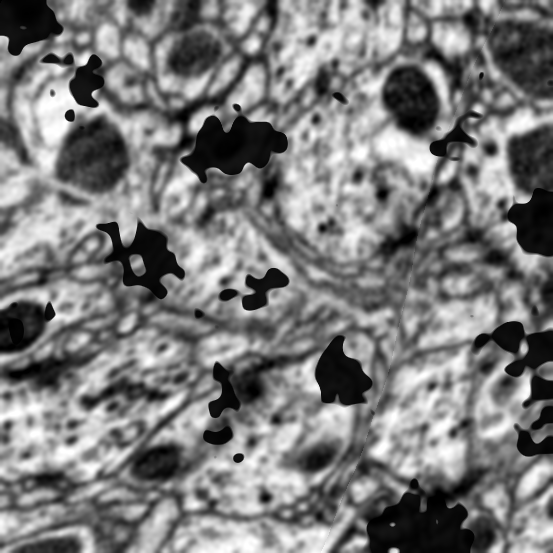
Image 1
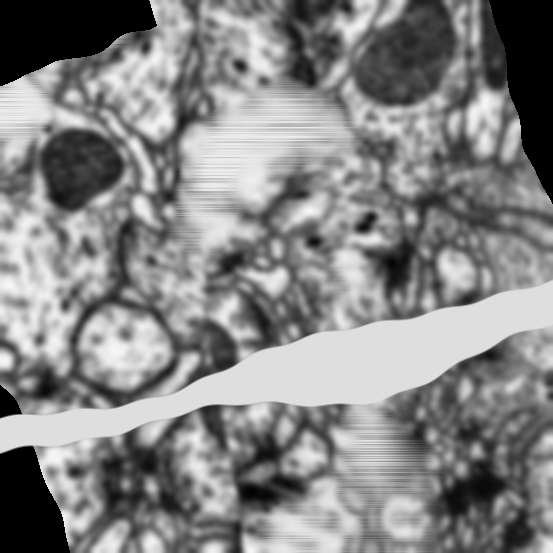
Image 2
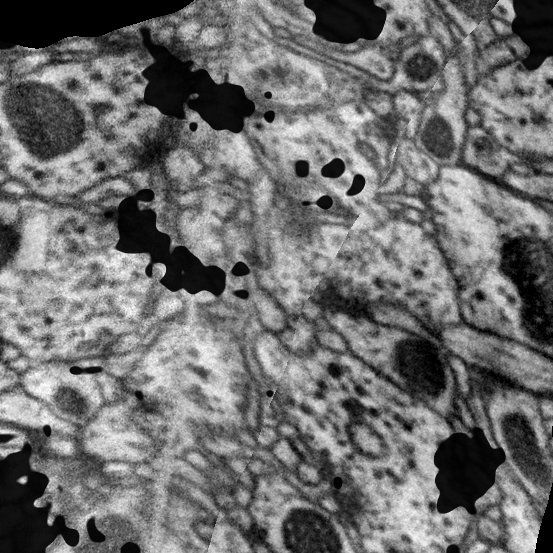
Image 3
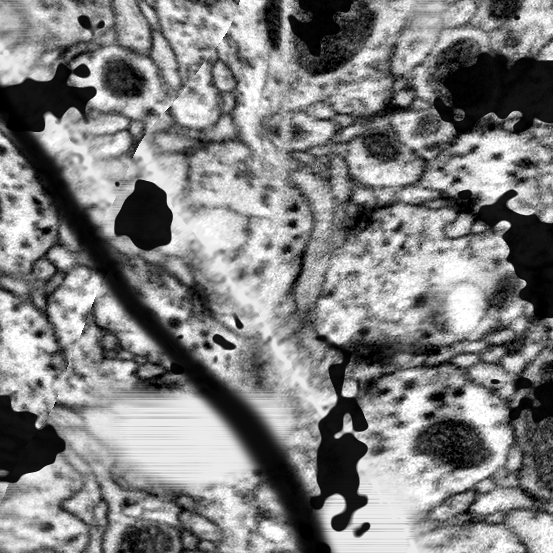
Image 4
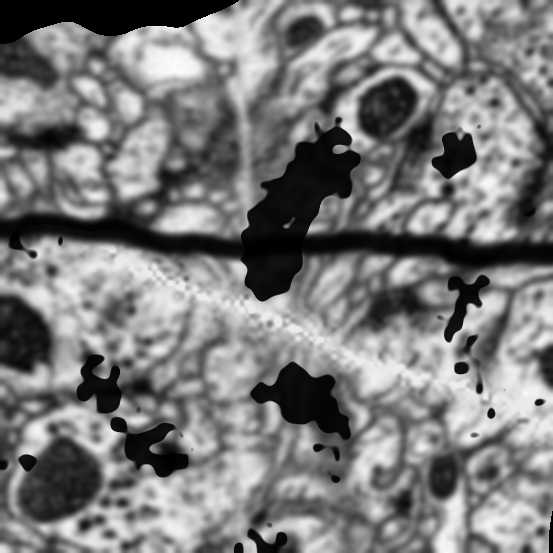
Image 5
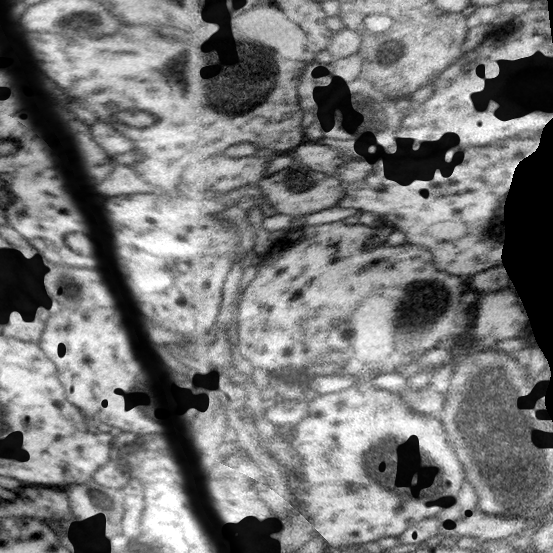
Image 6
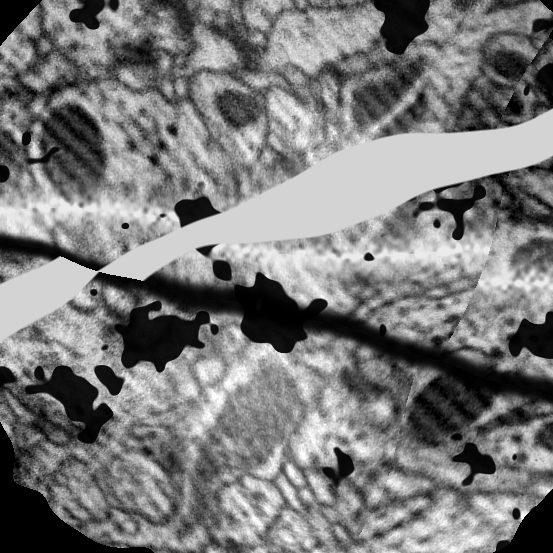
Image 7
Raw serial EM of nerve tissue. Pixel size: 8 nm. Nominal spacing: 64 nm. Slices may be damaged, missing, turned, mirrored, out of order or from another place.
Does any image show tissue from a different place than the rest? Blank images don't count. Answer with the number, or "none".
2

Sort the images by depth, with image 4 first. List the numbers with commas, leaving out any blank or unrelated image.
4, 6, 1, 3, 5, 7

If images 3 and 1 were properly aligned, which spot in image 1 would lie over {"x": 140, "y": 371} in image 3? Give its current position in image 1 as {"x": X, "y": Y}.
{"x": 242, "y": 215}

